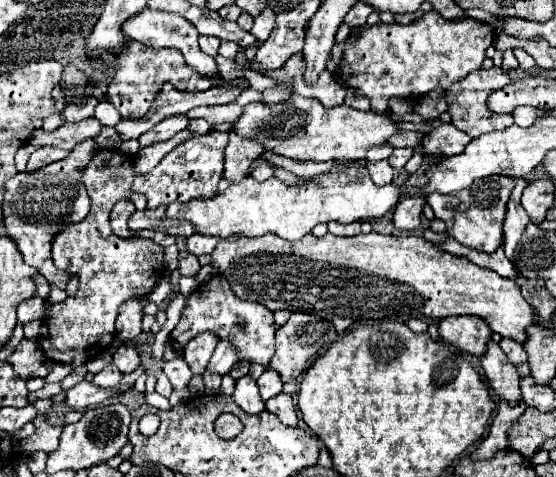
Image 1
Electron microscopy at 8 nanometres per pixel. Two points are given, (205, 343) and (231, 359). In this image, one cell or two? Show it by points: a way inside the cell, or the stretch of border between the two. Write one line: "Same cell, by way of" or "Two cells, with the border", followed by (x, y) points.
Two cells, with the border (207, 371), (208, 362), (212, 358), (212, 354), (221, 339)

